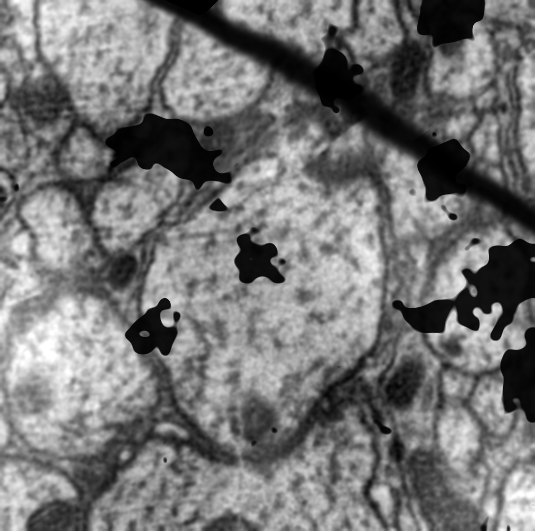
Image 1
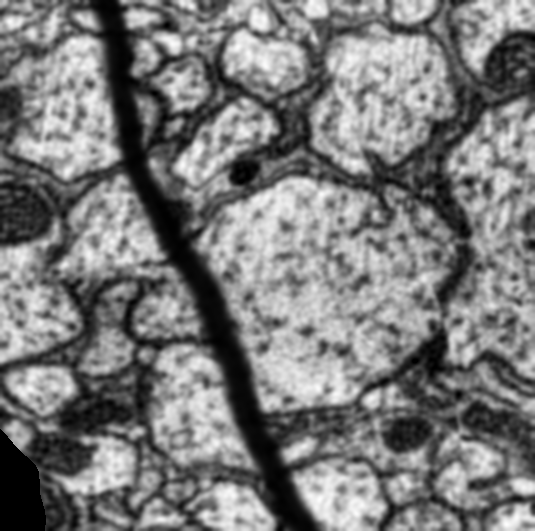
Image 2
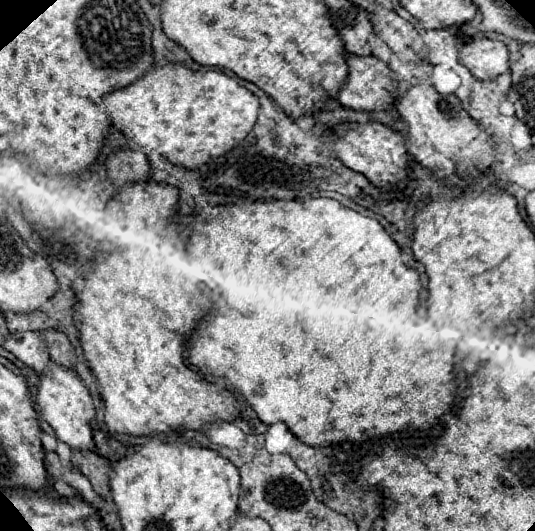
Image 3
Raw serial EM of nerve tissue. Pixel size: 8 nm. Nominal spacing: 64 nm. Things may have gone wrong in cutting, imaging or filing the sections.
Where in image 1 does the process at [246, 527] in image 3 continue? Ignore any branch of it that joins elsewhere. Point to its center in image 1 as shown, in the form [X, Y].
[457, 386]

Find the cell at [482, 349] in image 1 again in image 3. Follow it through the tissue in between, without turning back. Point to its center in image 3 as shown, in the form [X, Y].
[174, 501]

